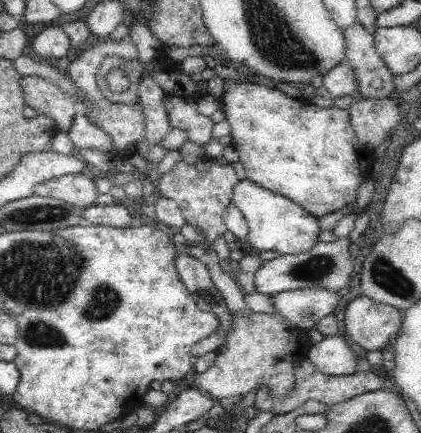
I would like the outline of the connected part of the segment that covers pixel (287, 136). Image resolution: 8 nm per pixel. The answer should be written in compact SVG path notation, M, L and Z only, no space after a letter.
M227 78L223 80L225 91L219 99L220 107L224 109L225 119L230 123L231 145L238 151L239 161L250 182L292 200L318 219L355 201L358 187L368 180L368 170L374 155L372 149L368 149L357 139L348 110L336 105L318 107L260 84Z

